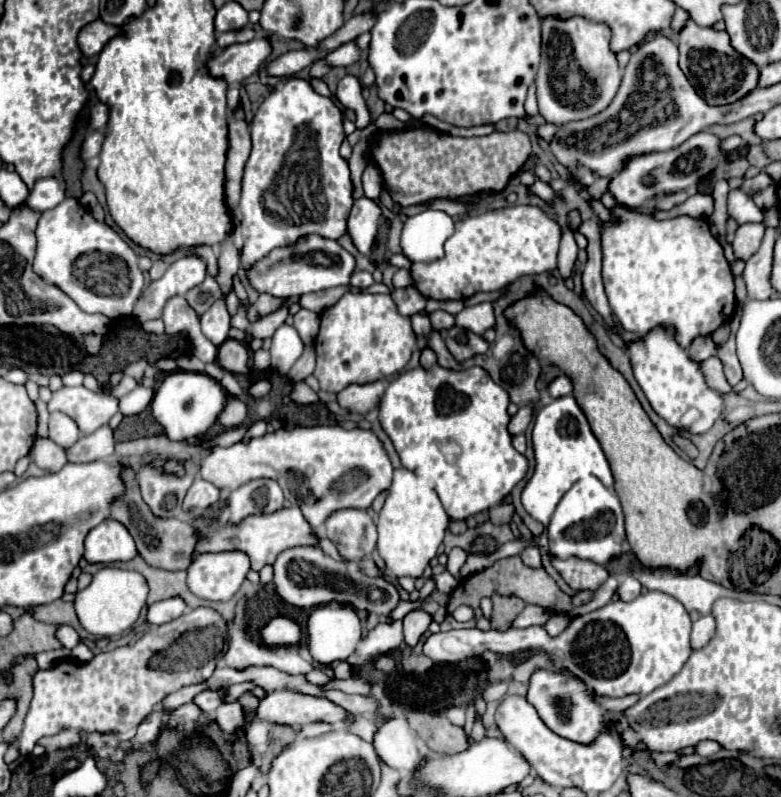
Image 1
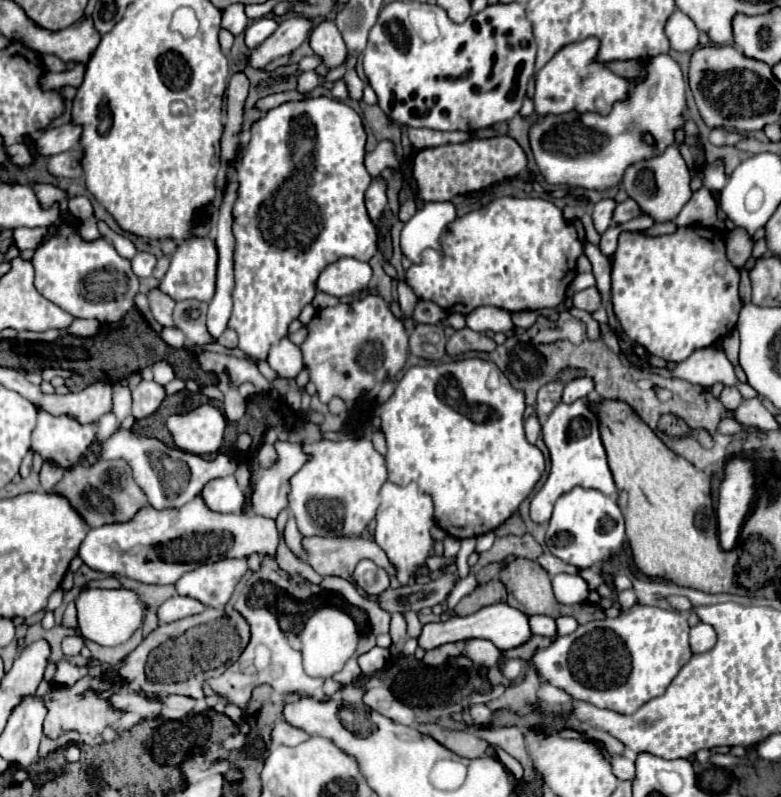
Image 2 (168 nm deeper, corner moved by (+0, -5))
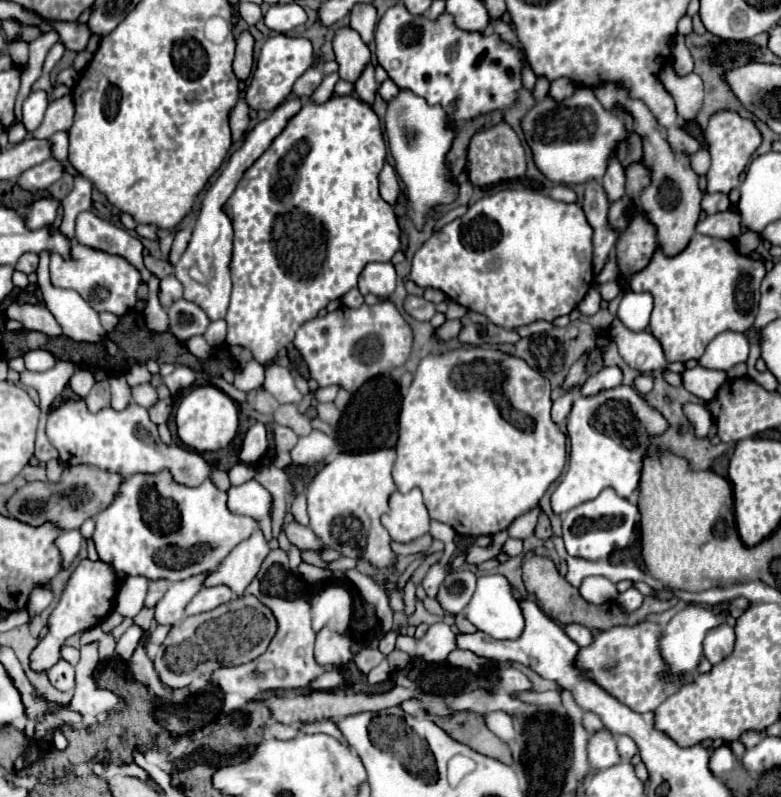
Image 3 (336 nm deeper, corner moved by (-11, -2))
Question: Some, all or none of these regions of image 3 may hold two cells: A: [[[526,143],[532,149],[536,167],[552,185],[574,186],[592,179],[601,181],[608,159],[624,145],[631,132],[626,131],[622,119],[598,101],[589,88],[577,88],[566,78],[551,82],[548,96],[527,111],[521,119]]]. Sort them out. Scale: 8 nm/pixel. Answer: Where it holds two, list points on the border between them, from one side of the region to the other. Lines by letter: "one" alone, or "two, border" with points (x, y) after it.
A: two, border (577, 88), (571, 95), (562, 100), (555, 100), (548, 96)

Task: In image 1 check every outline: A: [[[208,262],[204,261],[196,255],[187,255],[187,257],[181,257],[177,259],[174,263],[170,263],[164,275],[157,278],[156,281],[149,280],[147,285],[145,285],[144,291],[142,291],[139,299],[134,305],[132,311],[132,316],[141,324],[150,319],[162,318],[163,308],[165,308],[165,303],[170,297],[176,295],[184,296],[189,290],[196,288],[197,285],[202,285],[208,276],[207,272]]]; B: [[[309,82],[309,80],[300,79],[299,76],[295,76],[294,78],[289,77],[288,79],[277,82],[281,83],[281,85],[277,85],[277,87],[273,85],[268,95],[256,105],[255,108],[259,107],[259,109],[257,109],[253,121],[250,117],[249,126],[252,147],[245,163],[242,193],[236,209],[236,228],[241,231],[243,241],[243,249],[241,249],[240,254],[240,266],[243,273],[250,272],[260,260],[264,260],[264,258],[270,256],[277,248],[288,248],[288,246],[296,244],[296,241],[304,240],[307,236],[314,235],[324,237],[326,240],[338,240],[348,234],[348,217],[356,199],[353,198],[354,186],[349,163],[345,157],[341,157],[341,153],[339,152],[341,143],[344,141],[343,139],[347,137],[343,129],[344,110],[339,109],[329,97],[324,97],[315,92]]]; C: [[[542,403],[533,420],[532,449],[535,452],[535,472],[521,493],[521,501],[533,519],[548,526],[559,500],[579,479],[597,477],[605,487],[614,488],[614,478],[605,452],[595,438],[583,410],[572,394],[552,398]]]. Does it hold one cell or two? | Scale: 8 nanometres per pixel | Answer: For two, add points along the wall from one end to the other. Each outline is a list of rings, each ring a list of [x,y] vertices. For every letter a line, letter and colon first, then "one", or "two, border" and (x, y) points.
A: one
B: one
C: one

